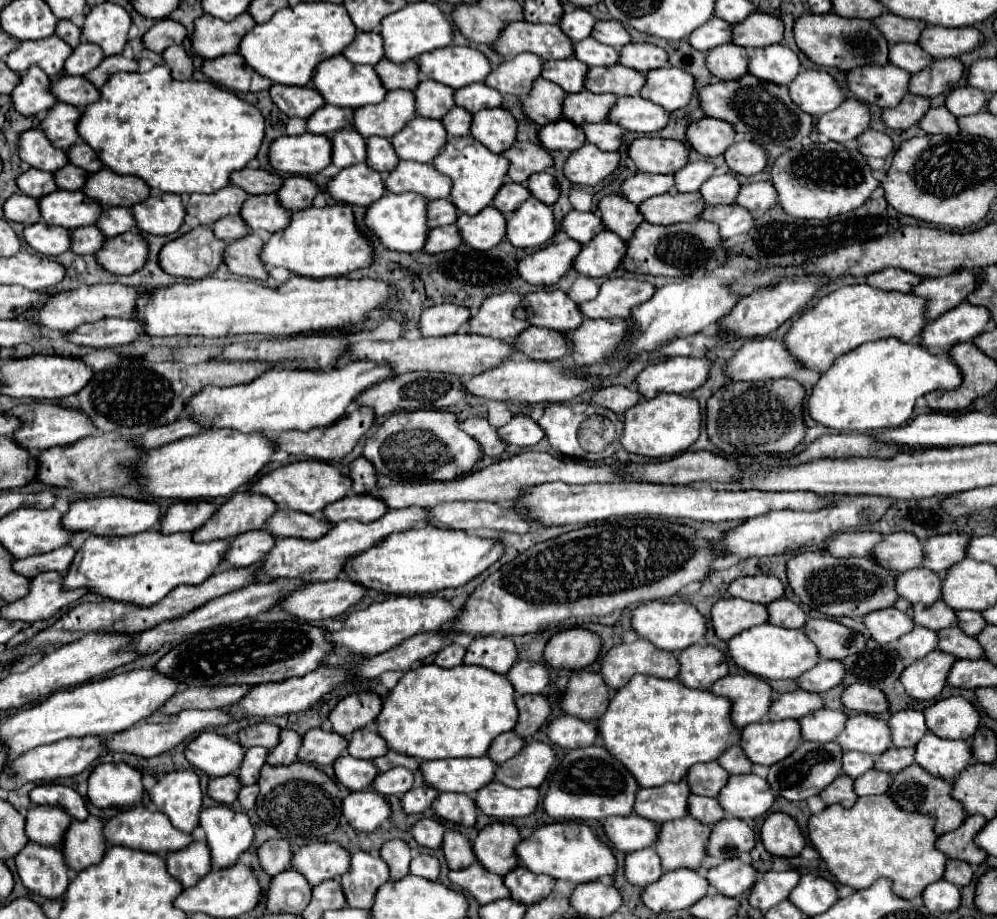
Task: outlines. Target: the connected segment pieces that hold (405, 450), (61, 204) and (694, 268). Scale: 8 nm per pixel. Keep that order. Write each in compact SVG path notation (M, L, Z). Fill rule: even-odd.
M398 411L364 445L366 459L374 463L380 475L402 483L448 481L466 475L480 459L482 447L476 439L460 429L456 413L450 411Z
M52 191L40 199L40 215L46 225L58 225L68 231L94 225L102 207L90 201L82 191Z
M642 221L634 237L626 241L628 251L622 259L622 267L630 273L650 273L650 275L668 275L668 277L688 277L698 271L710 273L726 261L726 253L720 247L718 227L698 221L698 223L674 223L668 227L652 225Z

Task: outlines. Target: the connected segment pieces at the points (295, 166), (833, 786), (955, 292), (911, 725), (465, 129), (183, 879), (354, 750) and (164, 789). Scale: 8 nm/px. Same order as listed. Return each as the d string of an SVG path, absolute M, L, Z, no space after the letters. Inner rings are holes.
M326 135L278 137L268 151L274 171L288 175L314 175L330 165L330 139Z
M846 775L834 779L834 781L820 793L822 801L824 801L826 805L834 805L834 803L838 803L838 805L842 805L842 807L850 807L850 805L854 805L854 801L856 801L858 797L854 795L852 783L854 783L854 781L852 781L850 777L846 777Z
M956 271L944 277L928 277L914 287L914 295L920 295L928 301L926 315L938 319L942 313L958 307L966 297L978 287L978 277L974 271Z
M912 709L894 713L888 719L888 727L890 727L890 737L894 747L914 747L922 739L922 735L928 733L924 715Z
M454 107L442 117L442 123L450 137L470 135L470 121L472 121L472 115L466 113L466 109L462 109L462 107Z
M192 841L180 851L166 855L168 873L182 883L182 887L192 887L210 871L210 855L206 853L204 841Z
M358 729L348 737L348 753L356 759L376 759L388 753L388 745L374 729Z
M194 771L166 773L150 791L150 801L158 811L166 813L170 823L182 833L192 833L198 827L202 807L200 779Z

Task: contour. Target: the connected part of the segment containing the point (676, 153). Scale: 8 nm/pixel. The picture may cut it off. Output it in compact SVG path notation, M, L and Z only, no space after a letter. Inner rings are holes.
M640 137L628 147L628 155L638 171L666 175L686 165L688 147L674 139Z

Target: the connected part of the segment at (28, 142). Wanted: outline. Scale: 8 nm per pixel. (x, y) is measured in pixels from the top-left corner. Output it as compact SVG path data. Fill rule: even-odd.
M30 129L24 131L18 139L18 155L22 161L28 165L38 163L36 169L40 171L50 171L54 173L56 169L62 169L62 165L68 163L68 157L62 149L56 149L50 145L46 135L40 129ZM54 165L60 165L54 169Z

